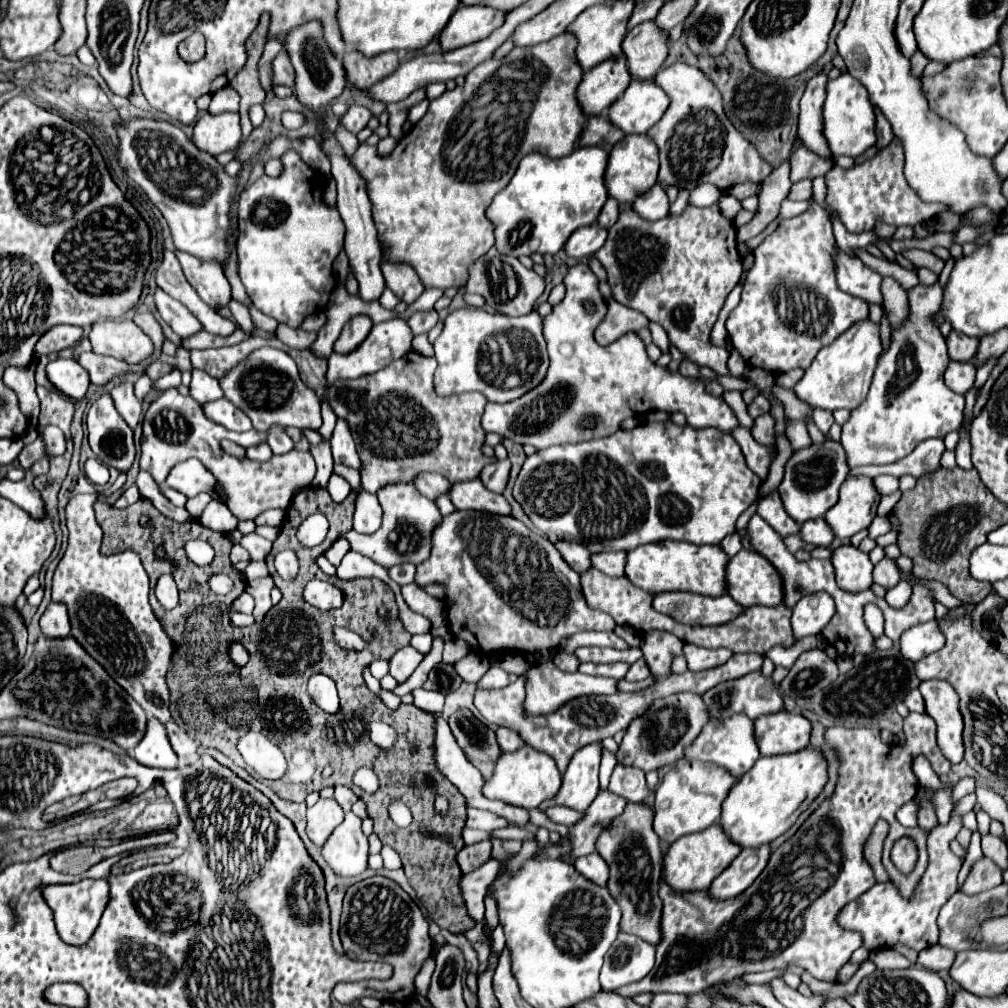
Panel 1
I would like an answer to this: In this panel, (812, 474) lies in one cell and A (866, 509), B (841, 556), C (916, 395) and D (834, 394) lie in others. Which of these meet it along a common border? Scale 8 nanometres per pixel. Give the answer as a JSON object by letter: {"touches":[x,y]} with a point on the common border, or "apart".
{"A":{"touches":[838,495]},"B":"apart","C":{"touches":[845,453]},"D":"apart"}

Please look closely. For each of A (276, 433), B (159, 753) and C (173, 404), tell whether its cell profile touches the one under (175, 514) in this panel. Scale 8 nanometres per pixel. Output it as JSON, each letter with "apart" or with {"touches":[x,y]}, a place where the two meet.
{"A":"apart","B":"apart","C":{"touches":[152,477]}}

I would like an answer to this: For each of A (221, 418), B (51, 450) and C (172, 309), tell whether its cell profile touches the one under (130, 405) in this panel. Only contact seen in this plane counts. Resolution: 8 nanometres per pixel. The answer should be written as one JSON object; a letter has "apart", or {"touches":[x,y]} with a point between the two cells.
{"A":"apart","B":"apart","C":"apart"}

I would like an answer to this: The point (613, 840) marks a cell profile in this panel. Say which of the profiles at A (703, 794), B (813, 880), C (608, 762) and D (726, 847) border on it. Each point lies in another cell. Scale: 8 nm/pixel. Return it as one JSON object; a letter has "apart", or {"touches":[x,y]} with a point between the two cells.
{"A":{"touches":[655,831]},"B":{"touches":[661,912]},"C":"apart","D":{"touches":[661,868]}}

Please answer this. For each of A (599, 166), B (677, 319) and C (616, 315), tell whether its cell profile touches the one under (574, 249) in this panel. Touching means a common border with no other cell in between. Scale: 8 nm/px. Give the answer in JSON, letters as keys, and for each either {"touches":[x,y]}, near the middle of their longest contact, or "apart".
{"A":{"touches":[574,231]},"B":{"touches":[604,242]},"C":"apart"}

